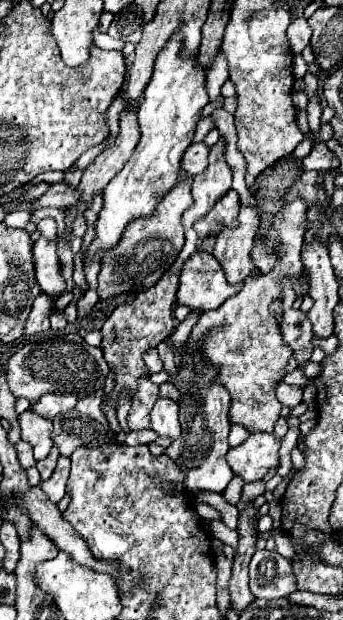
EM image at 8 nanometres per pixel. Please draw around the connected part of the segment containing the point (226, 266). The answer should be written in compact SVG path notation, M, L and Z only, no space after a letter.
M241 206L239 212L239 226L237 228L225 228L219 238L215 238L213 256L221 264L227 282L237 284L243 282L247 276L255 274L255 266L249 260L249 250L253 246L253 238L257 232L259 216L253 208Z

